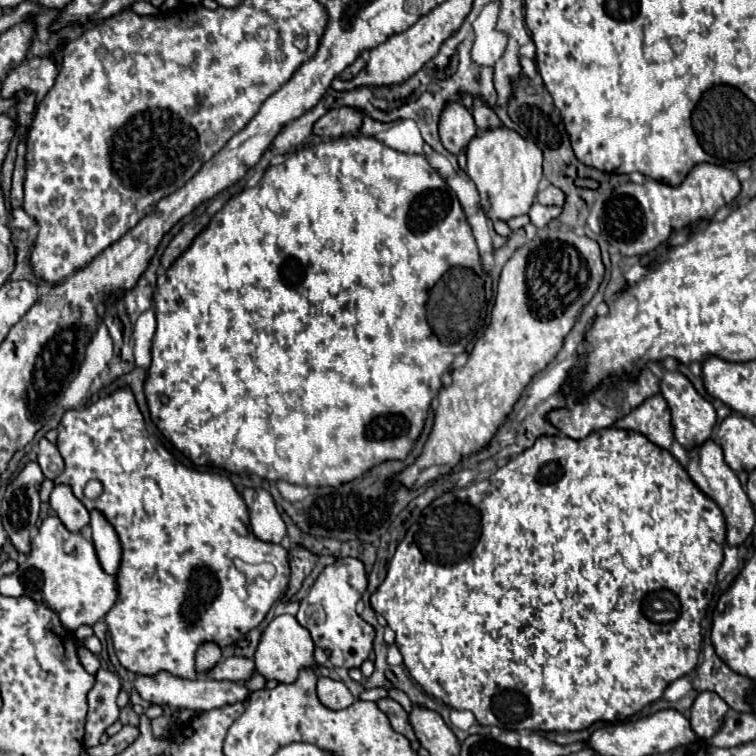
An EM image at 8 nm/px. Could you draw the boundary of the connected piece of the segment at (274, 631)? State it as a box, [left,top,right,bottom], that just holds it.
[255,614,315,684]

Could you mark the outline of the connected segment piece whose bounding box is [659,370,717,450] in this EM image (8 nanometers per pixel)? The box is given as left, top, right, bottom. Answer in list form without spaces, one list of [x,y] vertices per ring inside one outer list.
[[[665,370],[663,378],[659,380],[659,388],[661,388],[661,394],[665,396],[665,400],[669,404],[669,410],[671,410],[671,426],[673,426],[675,440],[685,450],[691,450],[697,444],[703,444],[705,440],[709,440],[711,430],[713,430],[715,420],[717,420],[713,404],[707,402],[679,370]]]

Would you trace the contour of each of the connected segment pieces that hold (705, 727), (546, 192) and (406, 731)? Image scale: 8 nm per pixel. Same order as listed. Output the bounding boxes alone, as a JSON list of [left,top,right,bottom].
[[689,692,729,740],[537,184,565,206],[377,696,415,739]]

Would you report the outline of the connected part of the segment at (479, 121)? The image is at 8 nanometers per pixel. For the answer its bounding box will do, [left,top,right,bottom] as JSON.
[473,96,501,130]

